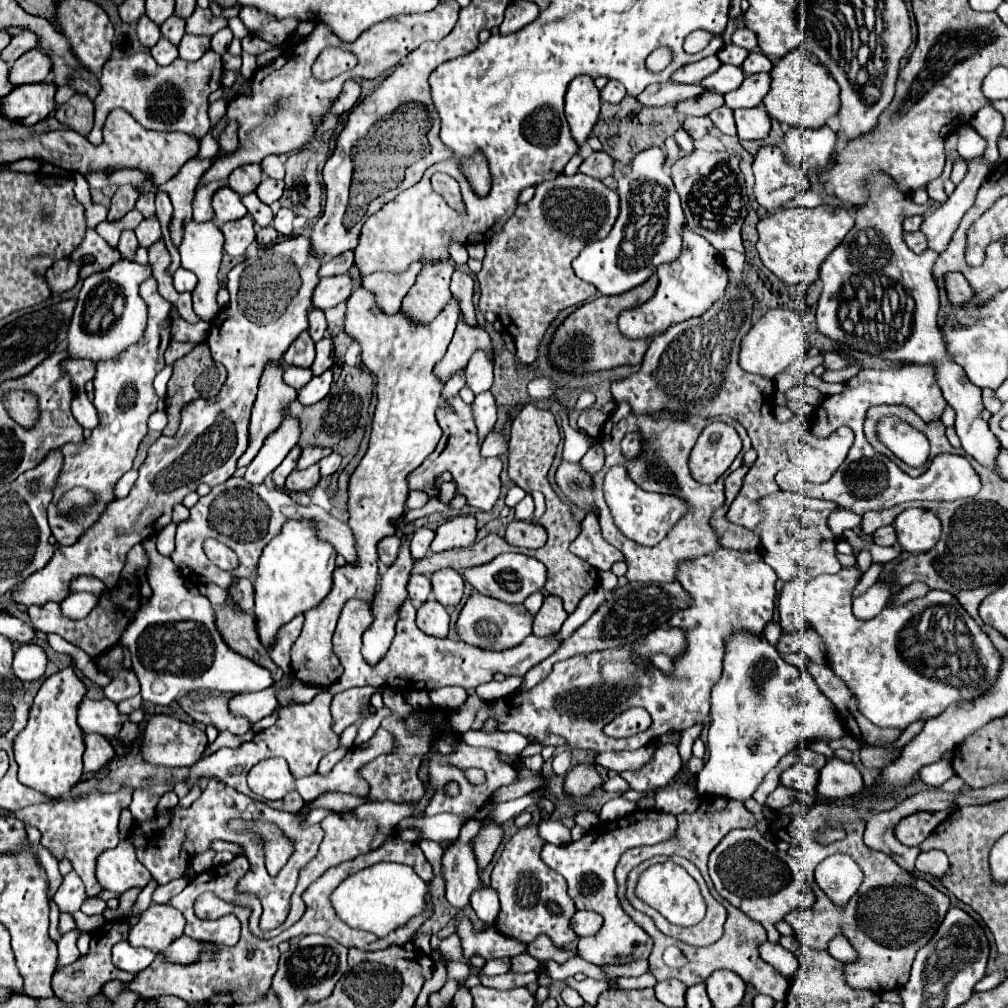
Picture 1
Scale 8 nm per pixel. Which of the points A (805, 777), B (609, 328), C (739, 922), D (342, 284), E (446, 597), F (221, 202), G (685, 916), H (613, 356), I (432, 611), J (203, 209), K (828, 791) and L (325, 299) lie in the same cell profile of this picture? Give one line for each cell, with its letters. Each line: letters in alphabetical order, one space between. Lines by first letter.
A
B H
C
D L
E
F
G
I
J
K

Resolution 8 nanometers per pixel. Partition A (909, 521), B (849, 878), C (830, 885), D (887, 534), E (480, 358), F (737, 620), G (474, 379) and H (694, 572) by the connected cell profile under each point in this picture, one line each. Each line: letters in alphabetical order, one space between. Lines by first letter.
A
B C
D
E G
F H

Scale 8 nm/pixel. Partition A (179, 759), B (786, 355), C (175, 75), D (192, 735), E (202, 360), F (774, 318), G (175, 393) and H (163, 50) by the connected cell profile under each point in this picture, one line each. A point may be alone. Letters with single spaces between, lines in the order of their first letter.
A D
B F
C
E G
H

